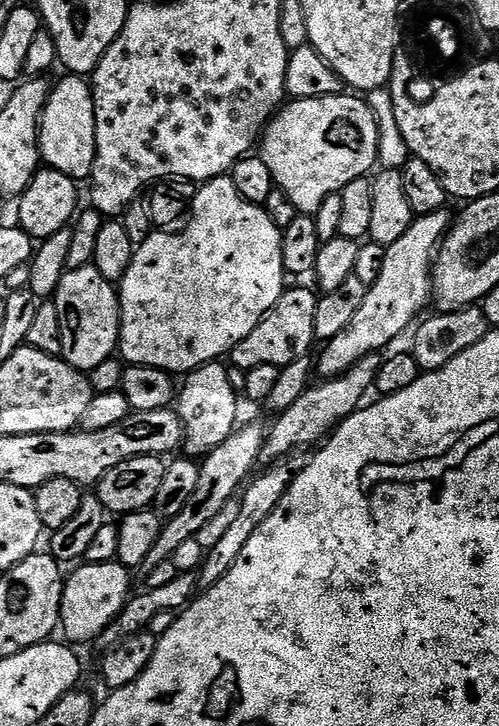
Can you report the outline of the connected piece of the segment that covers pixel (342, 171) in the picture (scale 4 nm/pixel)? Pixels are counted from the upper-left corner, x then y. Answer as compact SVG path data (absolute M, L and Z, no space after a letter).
M356 94L292 100L285 103L268 121L258 144L258 155L262 162L266 162L270 174L274 174L276 187L282 189L286 198L290 198L290 202L294 202L297 213L300 214L314 214L326 198L337 195L343 188L350 186L350 182L365 179L377 167L377 154L376 119L367 99Z

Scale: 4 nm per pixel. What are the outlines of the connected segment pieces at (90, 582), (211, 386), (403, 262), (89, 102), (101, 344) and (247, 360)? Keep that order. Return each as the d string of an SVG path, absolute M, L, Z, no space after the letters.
M84 562L76 570L73 576L69 575L64 581L64 593L60 607L60 628L65 636L63 639L73 645L84 644L87 640L95 641L107 630L110 622L115 620L116 615L123 610L124 604L130 598L130 591L128 592L130 572L119 562L111 564Z
M213 362L203 364L183 377L182 387L178 392L178 399L174 404L174 411L180 417L180 424L184 427L183 451L189 457L203 458L213 452L237 427L236 400L238 394L230 386L227 377L227 367L223 363Z
M443 211L415 217L410 230L406 230L406 234L402 234L402 238L398 238L398 242L389 246L386 262L382 262L382 274L378 274L378 282L374 282L369 287L366 302L362 302L361 308L354 313L354 319L350 322L350 326L346 326L346 330L342 330L342 334L338 334L338 338L330 338L326 341L321 347L324 349L321 350L320 357L318 355L315 357L314 372L317 377L331 378L346 374L346 370L350 370L350 366L362 362L362 358L375 352L383 353L387 344L394 343L408 327L411 329L417 323L418 317L421 315L419 312L427 304L430 304L434 296L432 266L439 246L448 234L450 227L450 216L448 215L447 211Z
M68 74L65 75L65 77L65 80L60 80L57 82L57 84L54 84L54 87L51 89L51 91L49 91L48 94L48 101L46 102L44 113L42 114L42 118L40 119L40 154L43 163L47 165L47 167L58 170L62 174L66 174L72 180L83 182L83 180L87 181L89 177L91 177L92 167L94 166L94 162L96 161L96 103L94 102L94 98L92 97L92 85L87 79L85 79L85 77L75 74Z
M91 266L69 268L58 286L54 303L58 310L58 323L62 326L60 356L71 368L90 374L98 366L102 366L102 362L113 359L120 342L120 297L113 281L102 278L102 274L98 274L98 270Z
M289 287L282 293L278 302L274 302L272 309L258 322L258 326L254 326L254 330L250 330L250 334L246 334L246 338L242 338L242 342L238 342L238 346L232 349L230 360L235 367L244 372L254 370L254 366L282 369L313 351L312 344L317 343L314 334L314 310L318 296L309 288Z

